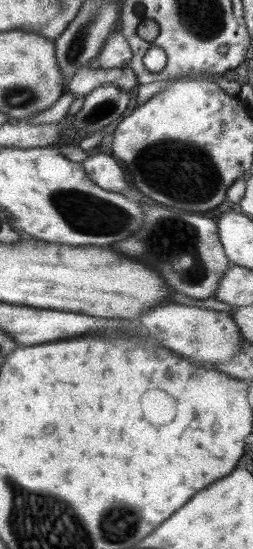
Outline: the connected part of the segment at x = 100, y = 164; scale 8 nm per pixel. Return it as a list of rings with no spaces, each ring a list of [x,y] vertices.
[[[90,155],[81,164],[88,177],[97,186],[103,187],[106,191],[113,191],[119,194],[126,191],[128,182],[126,182],[124,171],[122,171],[120,164],[116,162],[115,157]]]

